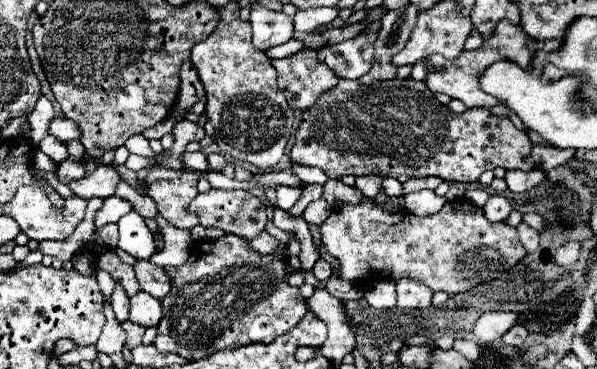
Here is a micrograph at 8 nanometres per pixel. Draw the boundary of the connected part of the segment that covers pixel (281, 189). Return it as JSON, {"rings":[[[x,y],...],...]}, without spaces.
{"rings":[[[278,185],[278,207],[284,211],[290,211],[300,199],[300,195],[302,195],[302,185],[296,185],[296,187]]]}

